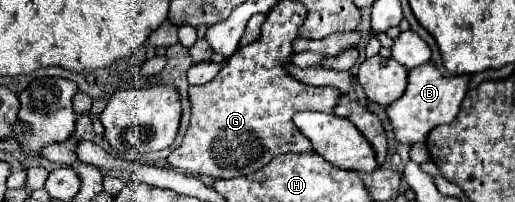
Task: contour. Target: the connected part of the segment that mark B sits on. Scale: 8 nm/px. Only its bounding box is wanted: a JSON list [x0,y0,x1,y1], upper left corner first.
[388,62,470,144]

